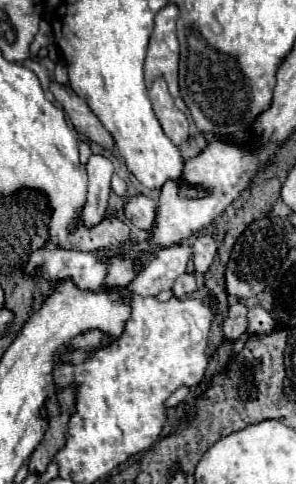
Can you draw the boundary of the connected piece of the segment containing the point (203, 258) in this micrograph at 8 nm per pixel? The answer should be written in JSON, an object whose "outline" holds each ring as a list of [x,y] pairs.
{"outline":[[[199,236],[193,242],[193,250],[195,250],[195,256],[193,256],[195,272],[205,274],[217,254],[217,242],[211,236]]]}

